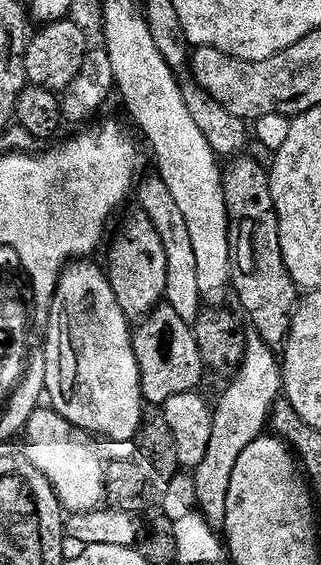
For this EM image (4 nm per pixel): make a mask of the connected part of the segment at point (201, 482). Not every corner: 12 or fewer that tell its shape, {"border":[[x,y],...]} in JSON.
{"border":[[256,331],[212,410],[194,500],[222,528],[234,466],[283,390],[278,354]]}

